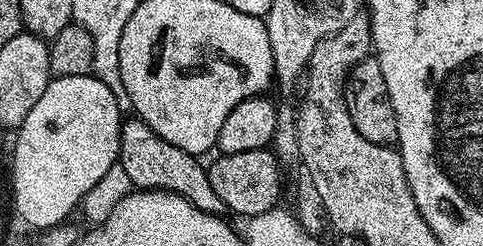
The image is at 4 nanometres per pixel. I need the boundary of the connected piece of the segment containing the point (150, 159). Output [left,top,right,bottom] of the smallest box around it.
[117,117,224,214]

